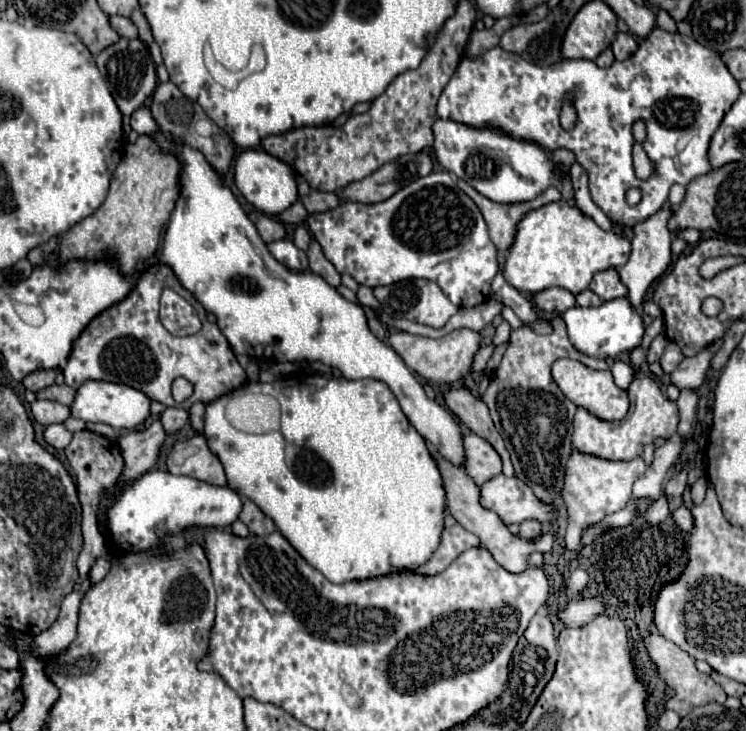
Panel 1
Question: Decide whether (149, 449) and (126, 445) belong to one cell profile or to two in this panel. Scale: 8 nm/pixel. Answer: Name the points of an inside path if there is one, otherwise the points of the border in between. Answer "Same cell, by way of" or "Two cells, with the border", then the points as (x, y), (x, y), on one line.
Same cell, by way of (148, 447)

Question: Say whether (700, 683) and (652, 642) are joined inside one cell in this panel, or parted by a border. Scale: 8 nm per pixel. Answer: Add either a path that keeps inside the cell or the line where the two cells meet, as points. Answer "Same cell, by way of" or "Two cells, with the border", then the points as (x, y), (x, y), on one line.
Same cell, by way of (677, 665)

